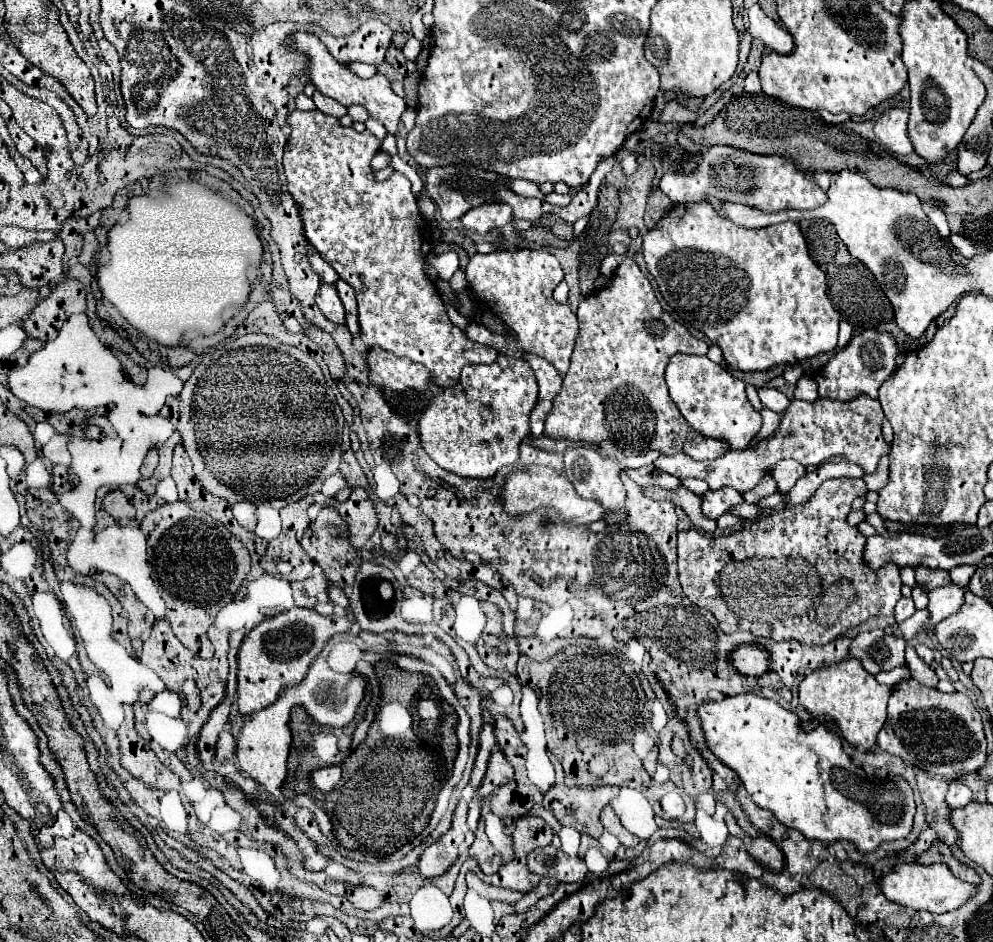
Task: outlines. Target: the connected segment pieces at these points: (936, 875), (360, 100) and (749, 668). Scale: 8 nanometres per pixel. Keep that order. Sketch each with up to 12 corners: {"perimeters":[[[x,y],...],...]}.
{"perimeters":[[[895,864],[887,900],[933,914],[963,906],[975,886],[945,864]],[[293,34],[309,56],[309,78],[343,106],[363,106],[397,132],[405,100],[377,72],[357,78],[319,38]],[[737,646],[731,664],[739,674],[757,678],[769,670],[759,646]]]}

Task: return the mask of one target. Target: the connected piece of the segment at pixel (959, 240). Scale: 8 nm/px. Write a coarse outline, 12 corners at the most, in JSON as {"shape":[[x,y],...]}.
{"shape":[[951,232],[949,240],[965,258],[976,255],[976,247],[958,234]]}

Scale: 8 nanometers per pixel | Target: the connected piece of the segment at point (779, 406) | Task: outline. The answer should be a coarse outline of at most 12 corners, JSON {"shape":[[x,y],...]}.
{"shape":[[761,388],[763,408],[785,412],[789,398],[775,388]]}

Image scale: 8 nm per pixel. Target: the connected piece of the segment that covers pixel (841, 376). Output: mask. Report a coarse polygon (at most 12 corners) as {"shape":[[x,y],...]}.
{"shape":[[865,330],[817,374],[819,396],[877,398],[891,334]]}

